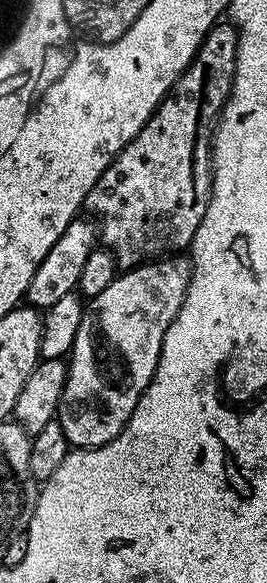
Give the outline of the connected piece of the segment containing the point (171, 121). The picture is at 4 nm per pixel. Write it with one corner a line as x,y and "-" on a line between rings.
221,19
213,30
205,36
192,63
183,71
180,79
173,84
173,90
159,103
159,107
147,119
147,123
119,151
117,158
99,175
95,187
87,195
84,208
93,213
101,213
99,237
113,253
118,266
128,271
142,263
158,260
166,255
177,255
188,250
193,244
195,231
207,215
209,200
213,194
213,163
211,160
211,141
208,136
201,137
201,92
205,80
213,80
213,93
218,99
229,96
233,87
233,76
237,66
237,36
239,30
232,20

